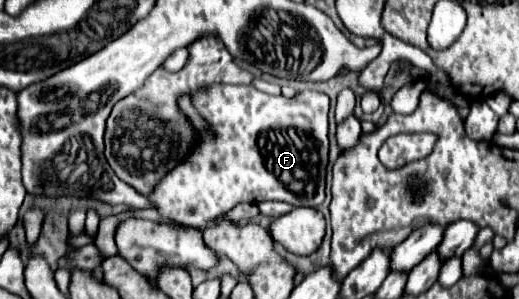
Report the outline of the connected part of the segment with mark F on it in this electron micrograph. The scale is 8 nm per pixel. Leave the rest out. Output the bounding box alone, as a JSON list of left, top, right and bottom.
[148,86,330,228]

